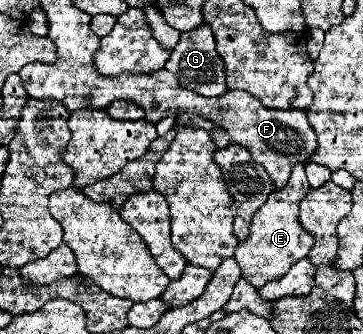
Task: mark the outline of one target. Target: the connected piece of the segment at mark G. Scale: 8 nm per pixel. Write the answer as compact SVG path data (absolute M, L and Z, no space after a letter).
M201 23L197 29L191 29L189 33L181 33L181 39L175 45L173 55L167 61L165 69L175 73L179 77L179 83L185 89L195 91L195 93L199 93L203 97L217 97L217 95L223 95L227 91L227 85L225 85L225 63L217 55L215 37L213 37L213 31L209 29L207 23Z

